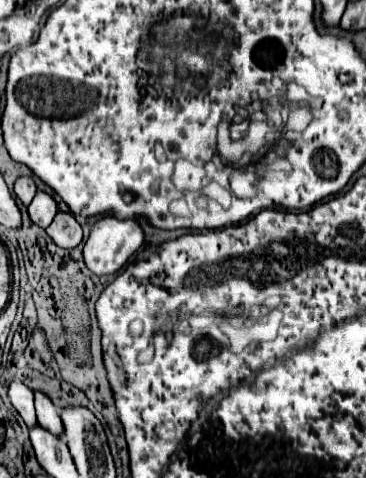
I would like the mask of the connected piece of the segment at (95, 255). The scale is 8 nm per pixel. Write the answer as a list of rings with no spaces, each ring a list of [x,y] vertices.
[[[106,215],[94,223],[90,237],[84,243],[84,261],[92,273],[112,275],[118,269],[122,269],[122,265],[138,251],[138,247],[142,243],[144,243],[144,231],[142,231],[138,217],[130,217],[130,219],[120,221],[114,215]]]

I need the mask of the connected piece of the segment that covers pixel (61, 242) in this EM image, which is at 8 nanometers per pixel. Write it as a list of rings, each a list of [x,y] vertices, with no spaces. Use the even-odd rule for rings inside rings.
[[[58,211],[58,215],[54,217],[46,233],[54,239],[58,247],[64,247],[64,249],[74,249],[82,241],[82,227],[68,211]]]

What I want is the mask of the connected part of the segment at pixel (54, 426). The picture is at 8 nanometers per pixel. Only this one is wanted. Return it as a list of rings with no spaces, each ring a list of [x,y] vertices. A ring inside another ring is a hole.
[[[36,393],[36,413],[38,413],[38,425],[44,427],[52,435],[62,435],[64,425],[58,415],[58,409],[52,405],[52,401],[44,393]]]

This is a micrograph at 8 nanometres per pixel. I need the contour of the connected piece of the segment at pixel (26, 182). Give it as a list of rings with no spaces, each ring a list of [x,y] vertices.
[[[20,177],[14,185],[14,193],[18,195],[18,199],[24,203],[24,205],[30,205],[30,201],[34,199],[36,195],[36,183],[32,181],[32,177]]]

